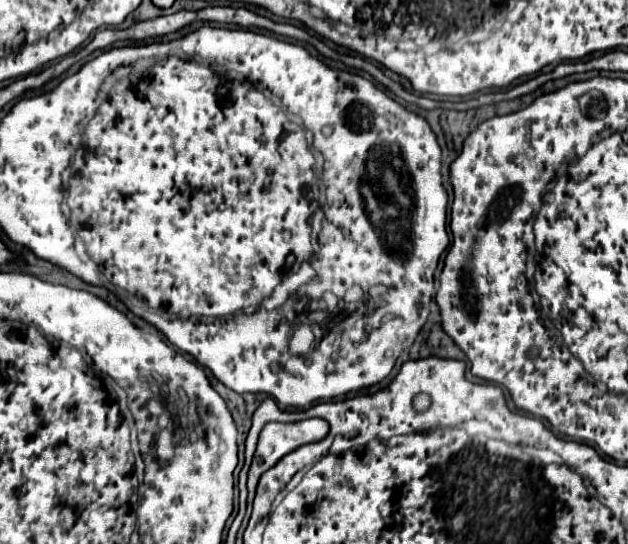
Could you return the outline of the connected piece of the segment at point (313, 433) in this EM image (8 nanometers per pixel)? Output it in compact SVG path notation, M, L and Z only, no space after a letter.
M321 418L301 420L301 422L295 422L295 424L271 422L259 434L257 450L261 454L255 456L251 472L261 474L265 468L269 470L271 466L275 466L285 454L293 452L295 448L299 448L303 444L319 442L327 434L329 434L329 424Z

